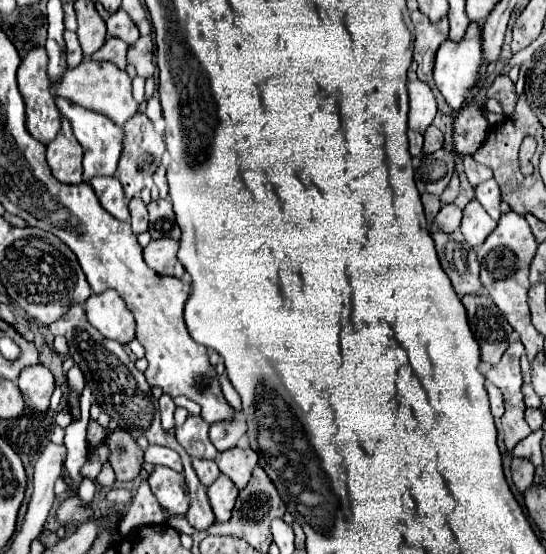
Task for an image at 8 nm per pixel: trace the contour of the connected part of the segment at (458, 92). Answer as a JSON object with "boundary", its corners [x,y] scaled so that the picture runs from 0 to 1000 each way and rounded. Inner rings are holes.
{"boundary":[[[863,42],[855,52],[855,67],[844,81],[833,81],[830,74],[815,74],[800,92],[793,143],[830,200],[844,197],[855,168],[863,168],[863,153],[870,153],[870,128],[877,128],[877,110],[885,106],[885,99],[877,96],[877,67],[881,67],[881,49]]]}

